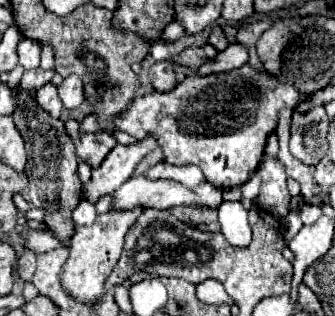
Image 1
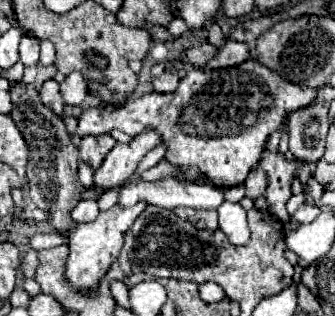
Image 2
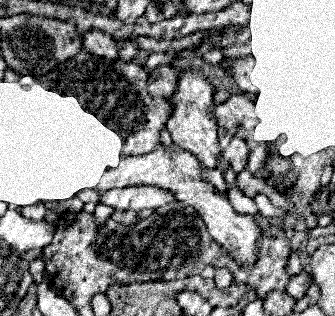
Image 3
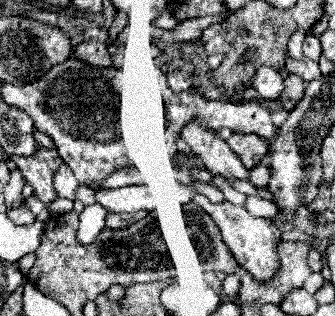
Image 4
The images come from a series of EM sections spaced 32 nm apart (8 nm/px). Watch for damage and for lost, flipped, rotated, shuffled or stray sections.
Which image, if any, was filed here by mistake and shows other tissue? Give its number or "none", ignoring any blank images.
none

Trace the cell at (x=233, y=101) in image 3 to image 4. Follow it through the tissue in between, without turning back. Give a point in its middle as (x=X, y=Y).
(x=92, y=122)

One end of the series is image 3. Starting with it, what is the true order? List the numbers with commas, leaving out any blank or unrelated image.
3, 4, 2, 1

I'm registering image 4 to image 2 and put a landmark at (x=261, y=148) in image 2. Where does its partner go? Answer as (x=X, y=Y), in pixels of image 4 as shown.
(x=59, y=150)

